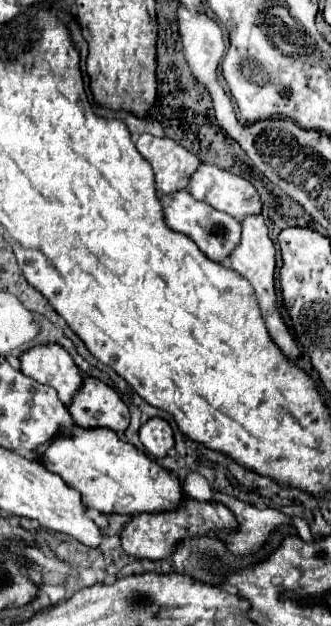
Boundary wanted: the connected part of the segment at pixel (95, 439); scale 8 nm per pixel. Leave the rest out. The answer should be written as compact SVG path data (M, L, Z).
M73 426L53 438L39 454L47 468L55 470L67 486L79 490L83 504L103 514L141 514L163 512L181 506L183 488L173 472L163 470L153 458L125 442L119 434L107 428L83 430Z

